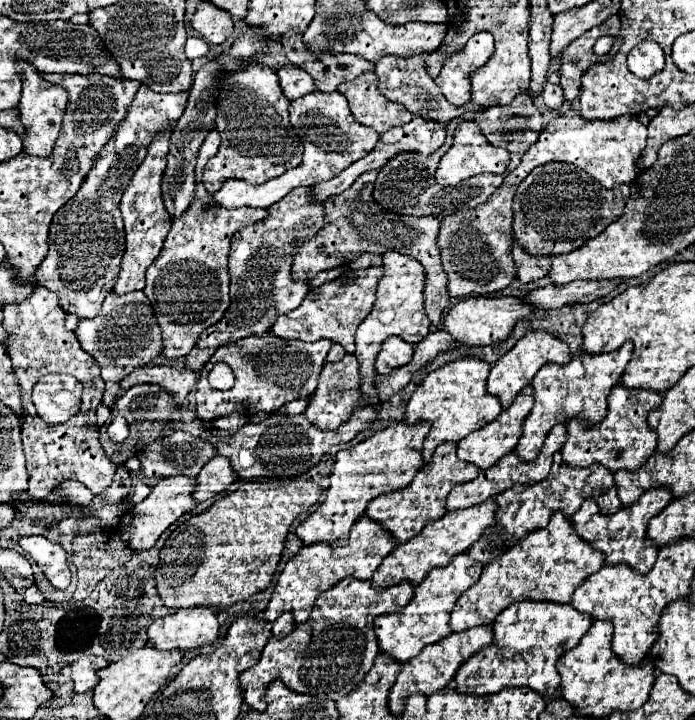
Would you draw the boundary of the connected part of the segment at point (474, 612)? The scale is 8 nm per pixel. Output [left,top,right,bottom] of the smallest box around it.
[450,510,604,632]

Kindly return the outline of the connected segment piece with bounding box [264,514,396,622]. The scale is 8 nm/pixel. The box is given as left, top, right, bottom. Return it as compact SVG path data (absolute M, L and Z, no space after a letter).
M362 514L358 518L358 524L352 526L346 546L330 548L330 544L326 544L326 542L316 542L316 544L310 544L310 546L302 546L300 552L294 558L290 558L286 568L282 570L282 574L276 582L276 588L272 592L272 600L266 606L264 618L266 620L276 620L280 614L290 610L294 614L296 622L308 620L316 598L324 590L332 588L344 576L356 576L356 578L362 578L362 580L372 578L376 568L392 552L394 546L396 546L394 536L380 522L372 520L368 514Z

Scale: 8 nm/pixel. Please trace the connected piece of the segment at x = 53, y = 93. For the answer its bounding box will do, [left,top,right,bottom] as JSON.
[16,58,68,156]

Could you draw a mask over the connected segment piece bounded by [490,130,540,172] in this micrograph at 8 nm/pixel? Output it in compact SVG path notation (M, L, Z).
M526 130L522 136L504 136L504 134L502 136L490 134L490 136L492 136L490 142L506 148L512 154L512 158L510 158L510 172L512 172L520 164L520 158L530 148L530 144L534 144L538 140L540 130Z

